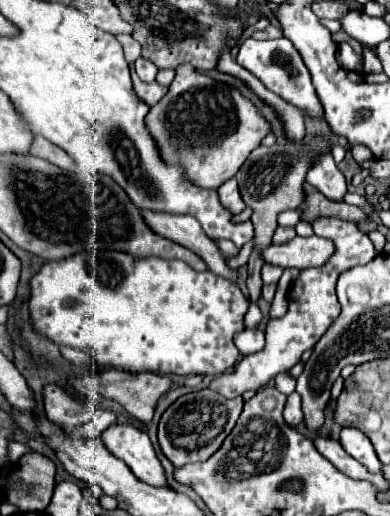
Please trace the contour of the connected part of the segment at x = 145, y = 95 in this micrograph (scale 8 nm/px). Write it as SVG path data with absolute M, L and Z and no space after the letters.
M133 63L129 65L131 78L133 82L134 93L138 95L140 101L144 101L146 105L156 105L164 95L166 95L166 87L158 85L156 81L152 83L144 83L144 81L138 81L138 76L136 75Z

